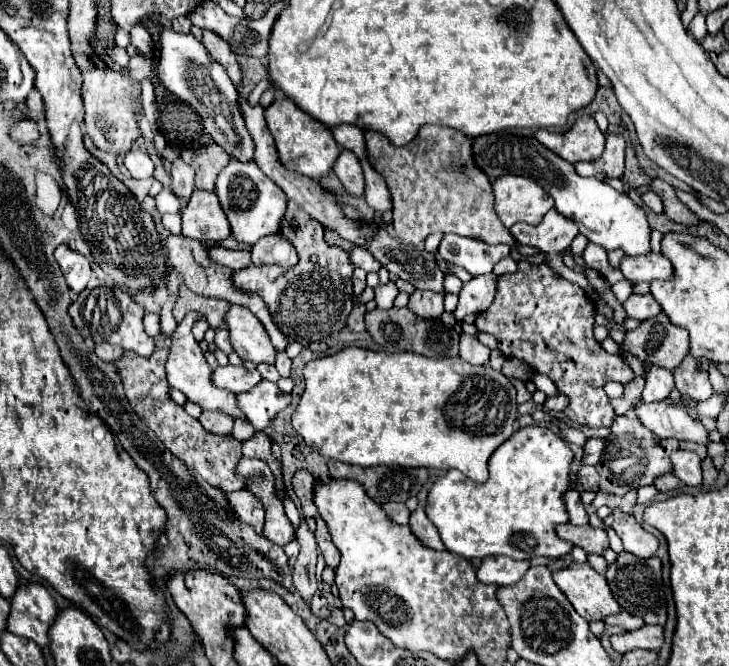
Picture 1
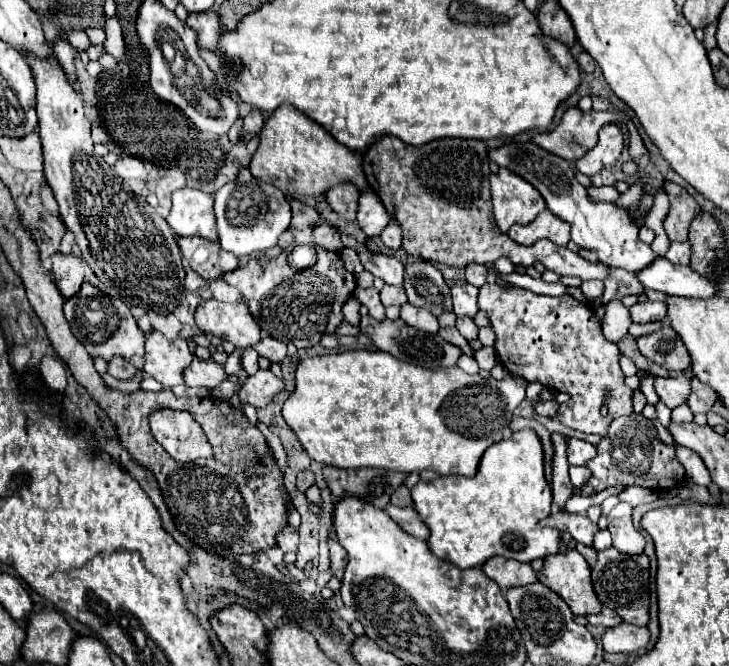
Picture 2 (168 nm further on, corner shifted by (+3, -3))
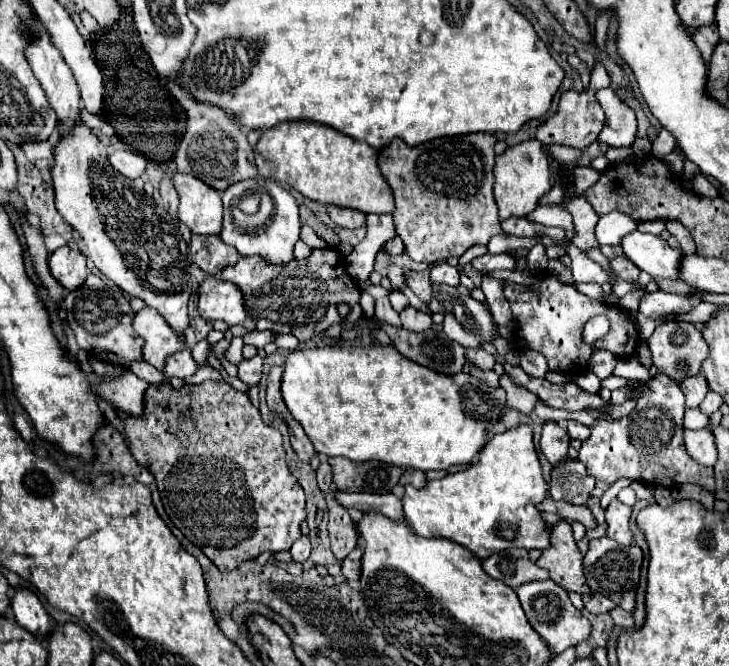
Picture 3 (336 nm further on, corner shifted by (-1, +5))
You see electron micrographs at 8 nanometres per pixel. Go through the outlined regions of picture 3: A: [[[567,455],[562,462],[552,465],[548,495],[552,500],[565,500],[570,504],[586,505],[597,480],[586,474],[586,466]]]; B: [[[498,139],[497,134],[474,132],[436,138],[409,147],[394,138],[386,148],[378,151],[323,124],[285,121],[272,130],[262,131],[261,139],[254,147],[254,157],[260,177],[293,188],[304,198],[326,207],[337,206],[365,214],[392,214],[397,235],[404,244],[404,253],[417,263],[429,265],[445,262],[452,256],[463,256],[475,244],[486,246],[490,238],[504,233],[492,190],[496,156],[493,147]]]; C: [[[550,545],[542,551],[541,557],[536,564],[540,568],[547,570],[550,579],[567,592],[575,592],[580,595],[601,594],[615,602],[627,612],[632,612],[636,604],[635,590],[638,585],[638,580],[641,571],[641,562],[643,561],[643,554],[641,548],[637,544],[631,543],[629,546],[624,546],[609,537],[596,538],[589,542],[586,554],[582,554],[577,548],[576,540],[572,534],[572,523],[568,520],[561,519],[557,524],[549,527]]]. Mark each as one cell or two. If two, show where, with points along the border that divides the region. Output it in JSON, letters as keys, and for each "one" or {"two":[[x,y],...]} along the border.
{"A":"one","B":{"two":[[378,151],[377,165],[380,173],[391,188],[393,195],[394,209],[392,213]]},"C":{"two":[[584,555],[582,557],[582,571],[586,585],[592,592]]}}

